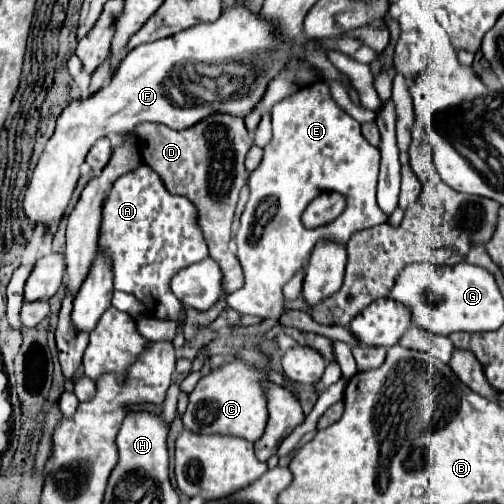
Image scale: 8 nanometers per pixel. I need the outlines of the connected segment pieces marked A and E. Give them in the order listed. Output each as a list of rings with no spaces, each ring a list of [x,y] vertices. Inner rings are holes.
[[[140,165],[114,183],[102,209],[100,245],[114,261],[114,289],[132,293],[150,315],[162,321],[176,321],[180,313],[174,311],[178,301],[170,289],[172,277],[208,257],[194,205],[186,197],[170,195],[148,165]]]
[[[318,81],[310,87],[298,89],[294,95],[282,99],[272,109],[272,129],[274,137],[264,147],[264,159],[256,171],[250,173],[248,187],[250,199],[240,217],[240,227],[236,231],[238,243],[238,261],[242,265],[246,283],[242,289],[230,293],[226,303],[238,313],[256,315],[260,319],[278,319],[284,311],[284,295],[282,287],[292,279],[292,275],[304,267],[310,259],[310,253],[320,239],[336,239],[337,243],[346,246],[350,235],[356,231],[382,225],[388,221],[386,213],[376,203],[376,181],[378,181],[378,149],[372,147],[360,133],[360,123],[354,121],[348,113],[338,109],[336,101],[330,95],[330,87],[326,81]],[[336,191],[346,197],[346,207],[334,221],[320,225],[316,229],[306,229],[302,225],[302,213],[312,199],[320,193]]]

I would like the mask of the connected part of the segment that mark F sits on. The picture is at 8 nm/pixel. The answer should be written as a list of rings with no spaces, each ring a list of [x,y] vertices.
[[[234,5],[224,9],[214,23],[194,25],[164,41],[138,45],[128,51],[100,93],[86,101],[72,101],[58,117],[56,131],[46,143],[24,193],[22,211],[26,219],[32,227],[44,225],[52,229],[64,217],[80,177],[80,165],[100,137],[130,133],[142,121],[188,129],[214,113],[246,117],[262,101],[268,81],[290,63],[306,61],[306,43],[304,35],[286,43],[278,29],[260,13],[250,11],[246,5]]]

